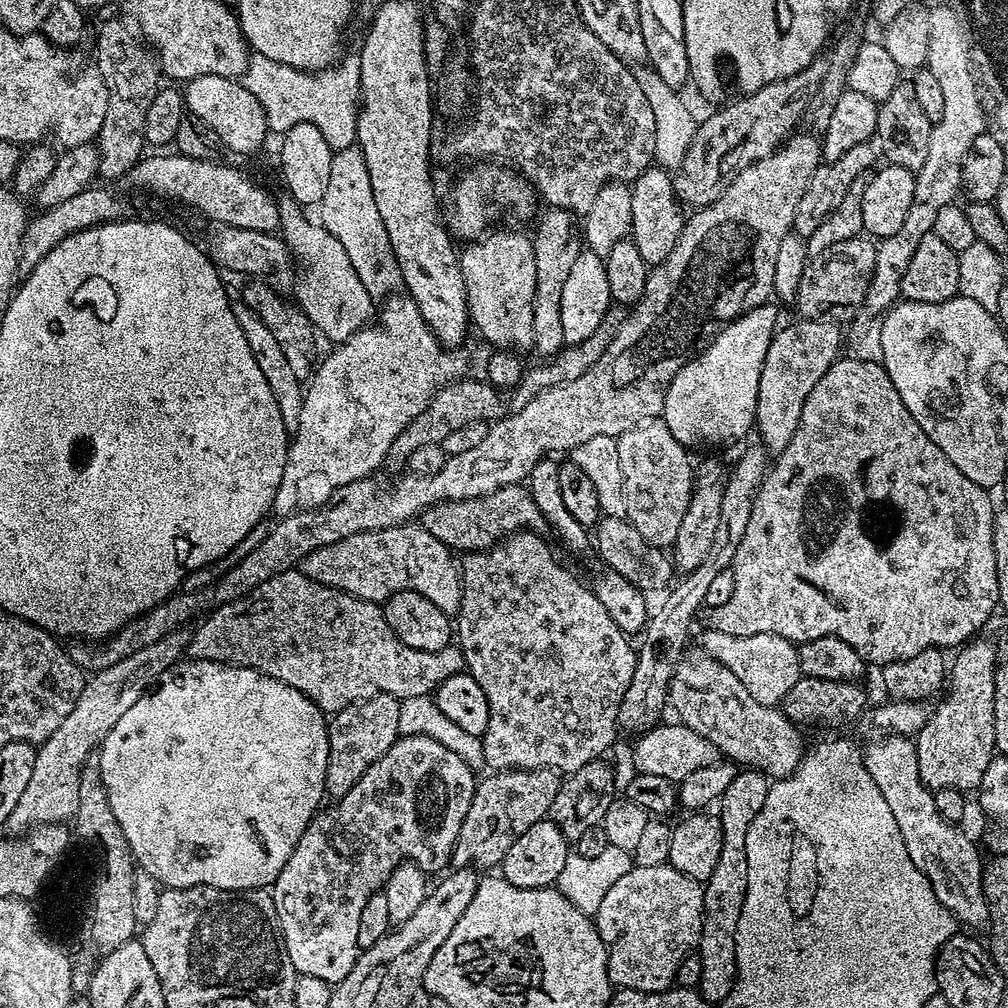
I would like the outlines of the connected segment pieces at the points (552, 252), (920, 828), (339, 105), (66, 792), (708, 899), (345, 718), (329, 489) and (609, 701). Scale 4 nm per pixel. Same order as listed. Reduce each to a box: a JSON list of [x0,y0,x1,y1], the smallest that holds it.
[[531,208,582,354],[862,735,988,928],[242,54,360,152],[6,626,193,834],[698,770,770,1005],[326,694,400,798],[272,294,465,517],[454,532,637,774]]

